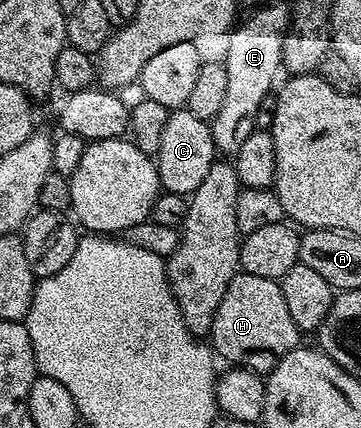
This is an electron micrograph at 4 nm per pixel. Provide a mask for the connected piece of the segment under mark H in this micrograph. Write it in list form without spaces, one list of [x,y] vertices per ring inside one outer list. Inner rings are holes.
[[[240,272],[225,288],[221,304],[217,304],[209,342],[222,361],[224,358],[232,367],[253,370],[263,376],[300,345],[299,338],[301,332],[293,324],[293,315],[285,305],[285,296],[281,296],[278,281]]]

